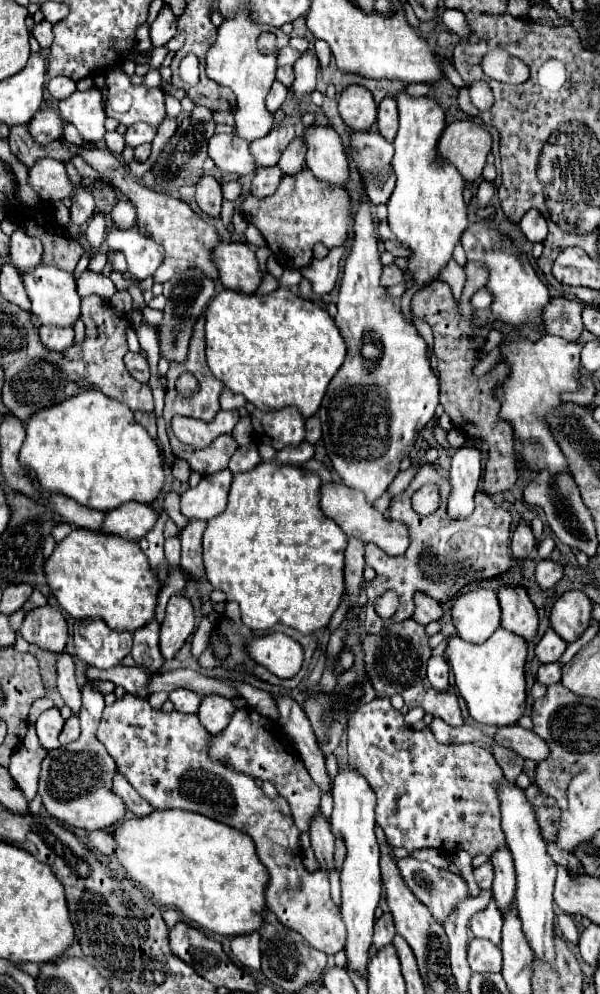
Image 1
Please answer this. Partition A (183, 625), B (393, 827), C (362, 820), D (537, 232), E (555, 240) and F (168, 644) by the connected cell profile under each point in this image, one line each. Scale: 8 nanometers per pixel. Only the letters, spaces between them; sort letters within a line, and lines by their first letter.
A F
B
C
D
E

